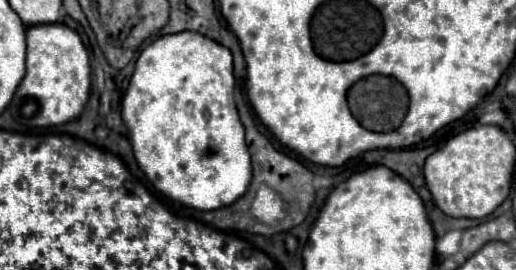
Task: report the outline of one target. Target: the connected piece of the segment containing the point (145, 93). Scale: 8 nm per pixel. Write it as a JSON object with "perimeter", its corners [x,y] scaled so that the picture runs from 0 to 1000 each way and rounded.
{"perimeter":[[[376,115],[306,137],[264,226],[236,374],[236,441],[252,485],[260,581],[271,626],[295,685],[329,737],[360,767],[411,781],[453,752],[477,715],[488,663],[488,619],[473,522],[473,470],[453,381],[453,256],[442,174]]]}

